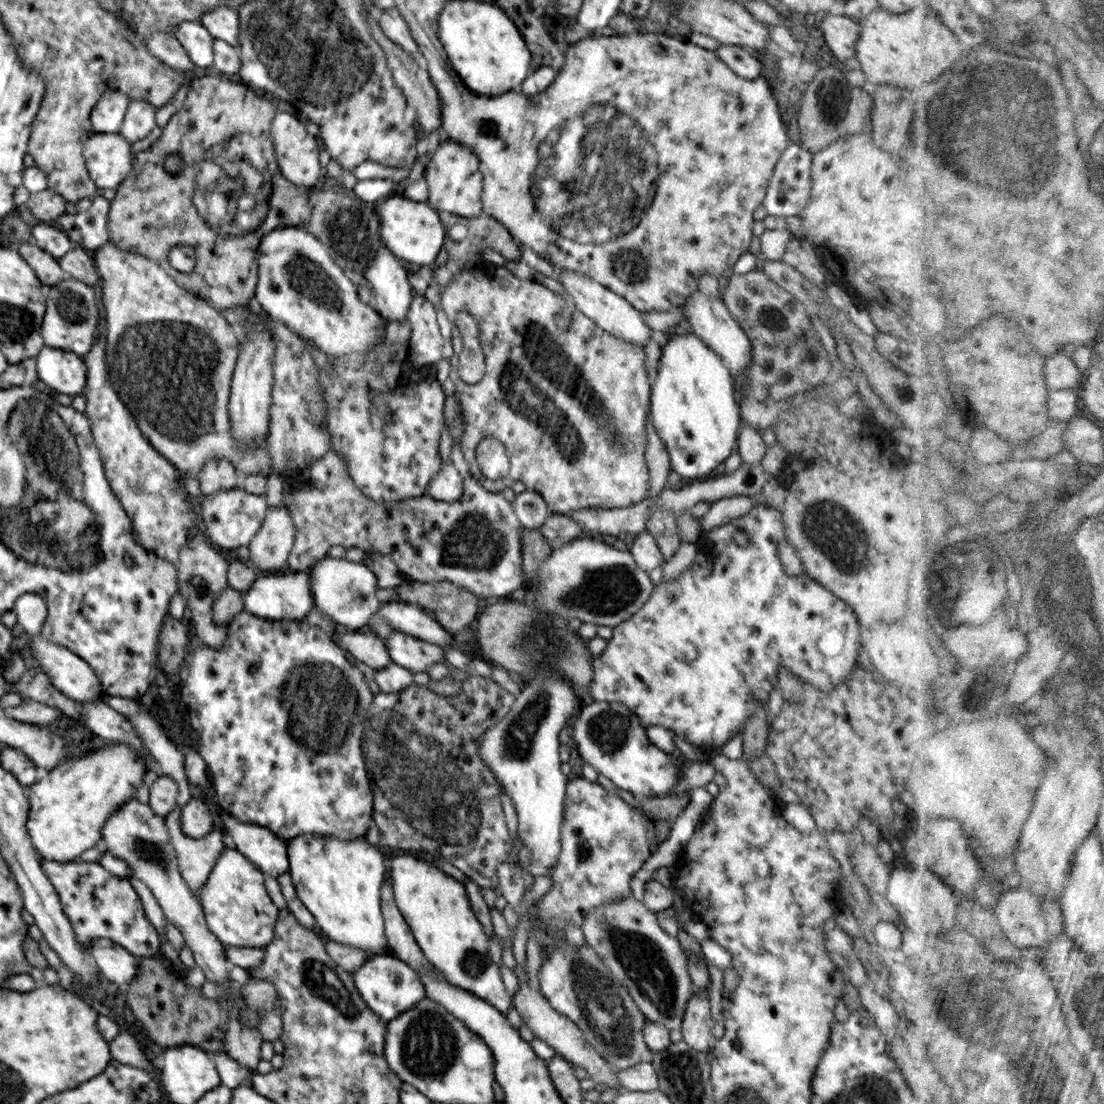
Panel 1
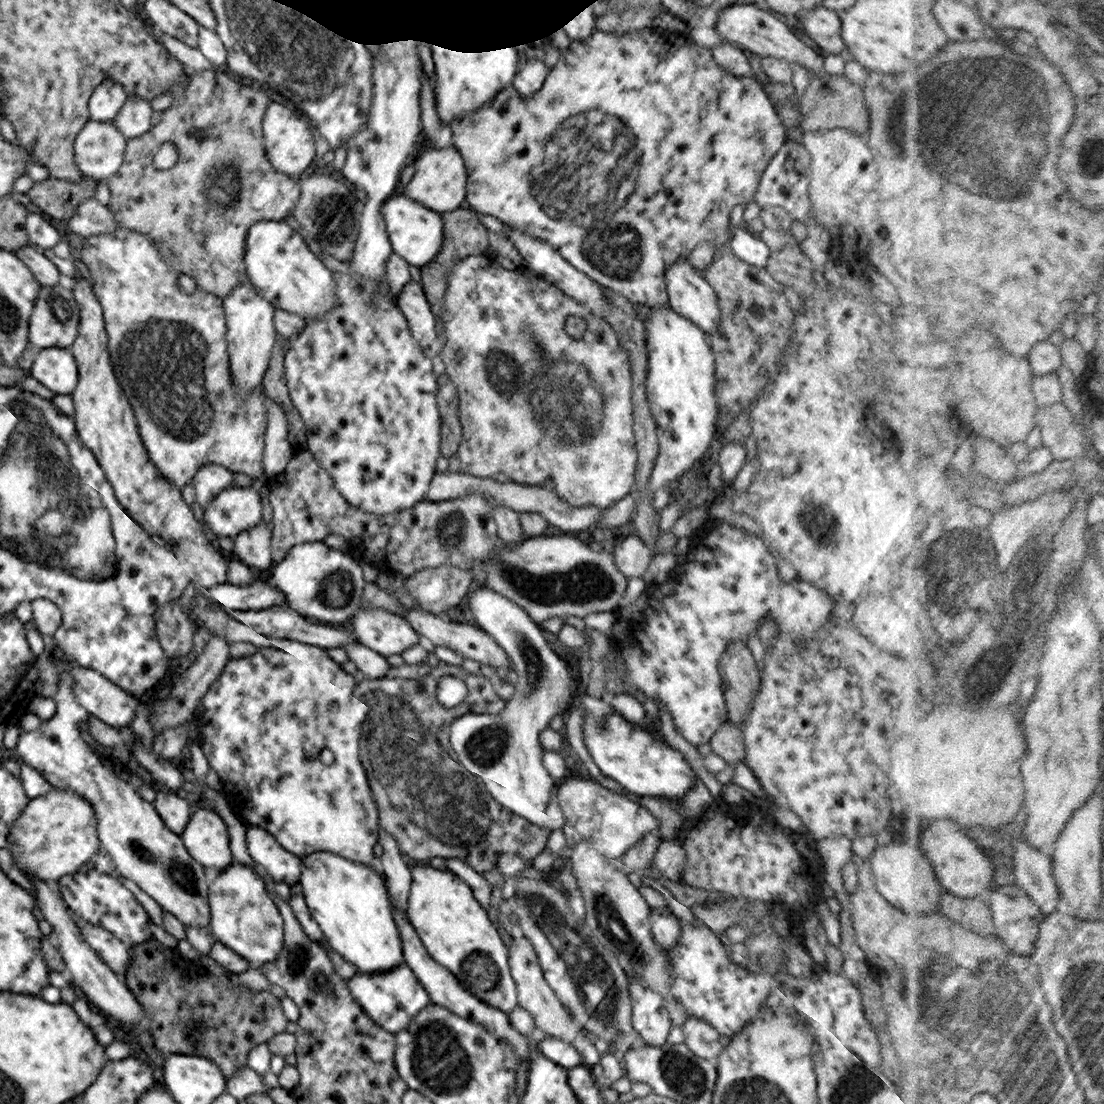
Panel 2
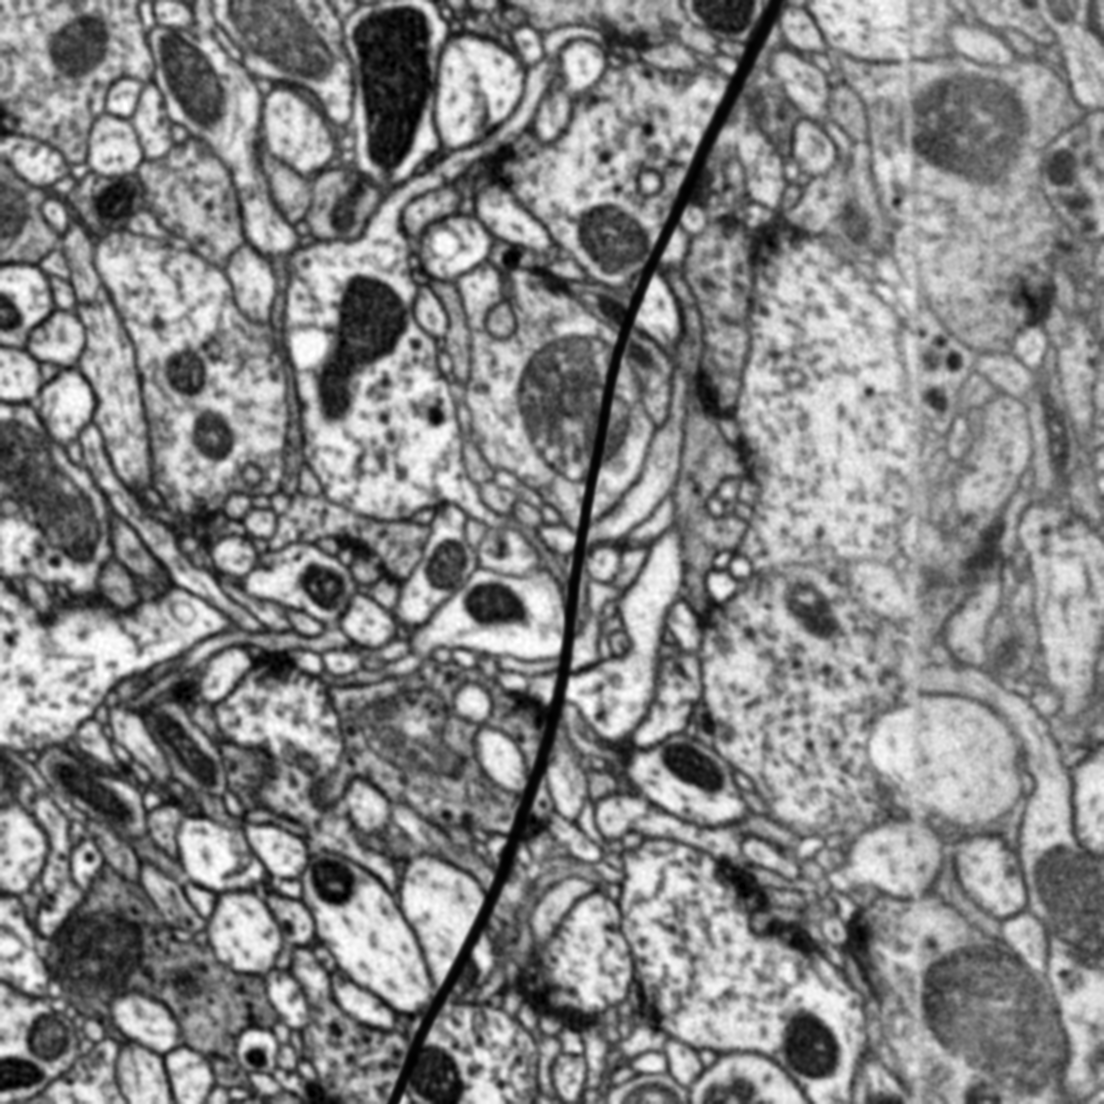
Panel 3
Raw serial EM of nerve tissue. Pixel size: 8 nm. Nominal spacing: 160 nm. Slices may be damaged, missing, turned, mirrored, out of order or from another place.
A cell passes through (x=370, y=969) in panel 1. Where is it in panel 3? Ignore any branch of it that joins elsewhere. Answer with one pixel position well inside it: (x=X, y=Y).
(x=362, y=1005)

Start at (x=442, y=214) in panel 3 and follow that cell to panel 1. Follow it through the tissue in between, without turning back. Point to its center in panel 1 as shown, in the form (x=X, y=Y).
(x=454, y=178)

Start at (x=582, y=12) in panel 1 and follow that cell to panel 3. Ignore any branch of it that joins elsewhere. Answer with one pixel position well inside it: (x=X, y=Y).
(x=582, y=62)

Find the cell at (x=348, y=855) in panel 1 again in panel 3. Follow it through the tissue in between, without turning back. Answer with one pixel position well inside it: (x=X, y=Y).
(x=357, y=920)

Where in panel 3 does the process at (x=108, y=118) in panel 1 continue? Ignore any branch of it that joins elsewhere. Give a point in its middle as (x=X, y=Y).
(x=122, y=99)

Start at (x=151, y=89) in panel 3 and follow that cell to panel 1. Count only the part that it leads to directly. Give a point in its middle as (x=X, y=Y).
(x=140, y=121)

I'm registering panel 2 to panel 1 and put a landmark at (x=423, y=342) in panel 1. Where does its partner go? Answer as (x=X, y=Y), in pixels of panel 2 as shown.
(x=414, y=335)

